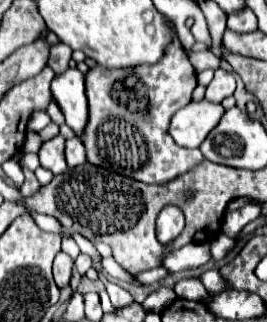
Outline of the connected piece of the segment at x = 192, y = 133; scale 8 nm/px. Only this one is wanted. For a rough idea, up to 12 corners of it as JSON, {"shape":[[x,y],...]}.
{"shape":[[190,102],[174,114],[170,134],[198,148],[216,128],[222,104]]}

